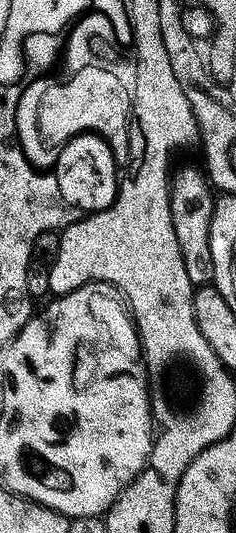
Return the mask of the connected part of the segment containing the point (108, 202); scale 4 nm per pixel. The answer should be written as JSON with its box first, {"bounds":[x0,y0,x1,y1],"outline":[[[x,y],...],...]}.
{"bounds":[60,135,132,217],"outline":[[[85,135],[62,157],[62,179],[60,187],[64,189],[66,200],[78,203],[78,213],[85,213],[87,217],[97,215],[99,211],[106,211],[118,198],[118,191],[122,187],[124,172],[122,167],[130,163],[130,147],[132,137],[100,137],[99,135]]]}

